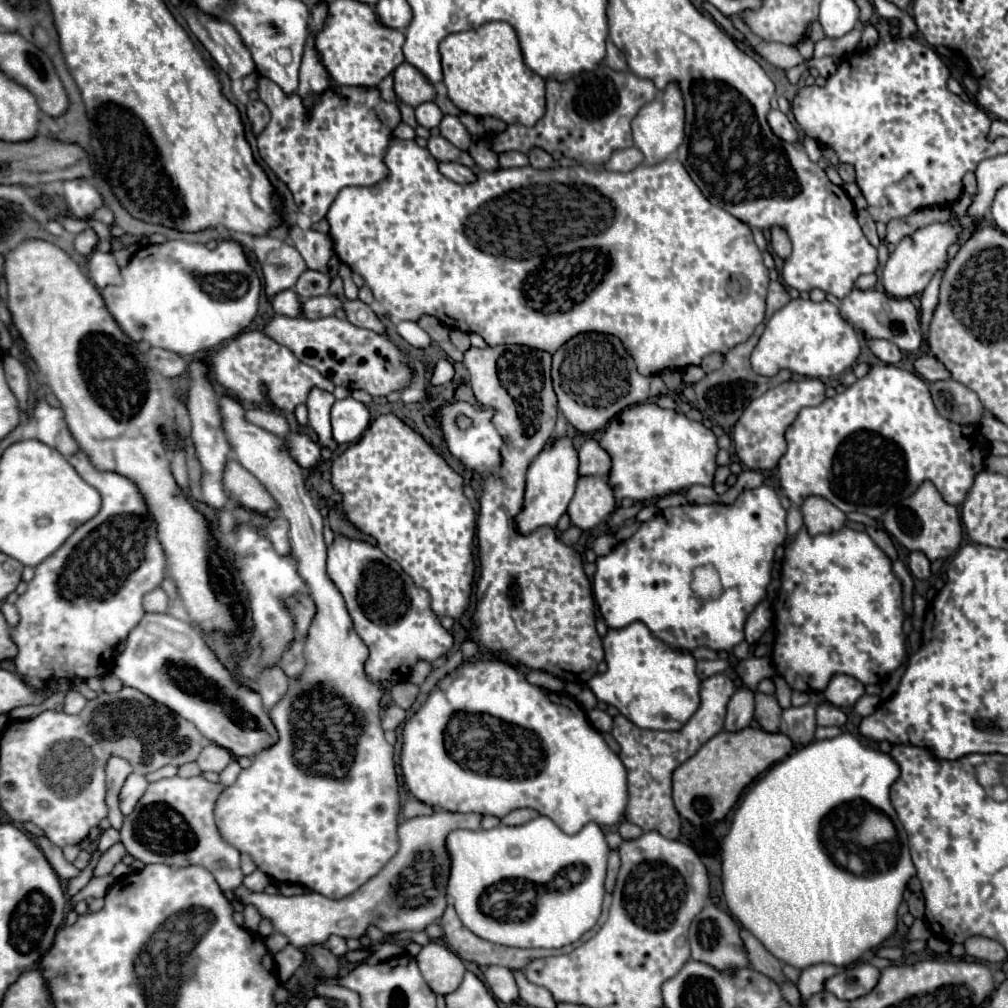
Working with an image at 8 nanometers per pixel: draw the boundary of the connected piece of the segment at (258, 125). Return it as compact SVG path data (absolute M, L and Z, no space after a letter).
M260 99L248 101L248 119L252 121L252 129L258 135L270 121L270 111L268 111L266 103L260 101Z

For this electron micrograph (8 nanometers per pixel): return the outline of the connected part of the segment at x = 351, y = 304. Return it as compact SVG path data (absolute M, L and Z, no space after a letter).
M338 295L338 299L342 301L342 309L346 311L346 319L356 325L356 327L364 327L364 329L372 329L384 337L388 337L386 333L386 325L376 317L376 313L366 305L362 303L360 299L346 299L344 295Z

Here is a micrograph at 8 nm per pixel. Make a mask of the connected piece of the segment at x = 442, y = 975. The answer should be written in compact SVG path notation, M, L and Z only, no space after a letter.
M436 941L422 947L416 963L430 989L438 995L448 995L458 989L466 971L464 963L446 945Z

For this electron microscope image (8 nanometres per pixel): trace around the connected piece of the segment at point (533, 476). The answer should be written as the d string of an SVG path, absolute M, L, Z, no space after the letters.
M568 435L556 437L556 441L550 447L542 449L540 455L528 467L524 509L518 515L520 531L530 533L542 525L556 527L560 515L568 509L568 503L574 497L576 481L578 481L578 451Z

